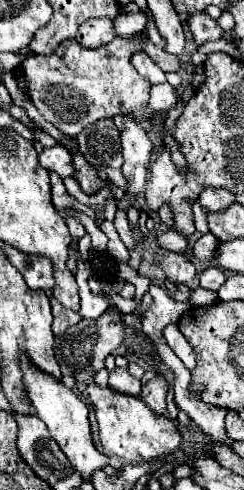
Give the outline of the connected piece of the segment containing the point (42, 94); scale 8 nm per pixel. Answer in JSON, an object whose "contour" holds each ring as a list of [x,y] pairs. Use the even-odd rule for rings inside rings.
{"contour":[[[76,38],[64,40],[52,56],[30,56],[22,62],[20,72],[26,82],[26,94],[40,114],[70,138],[76,138],[88,124],[126,112],[132,112],[136,122],[150,130],[154,118],[154,112],[146,106],[150,84],[130,64],[136,50],[136,44],[120,38],[94,50],[84,48]]]}

